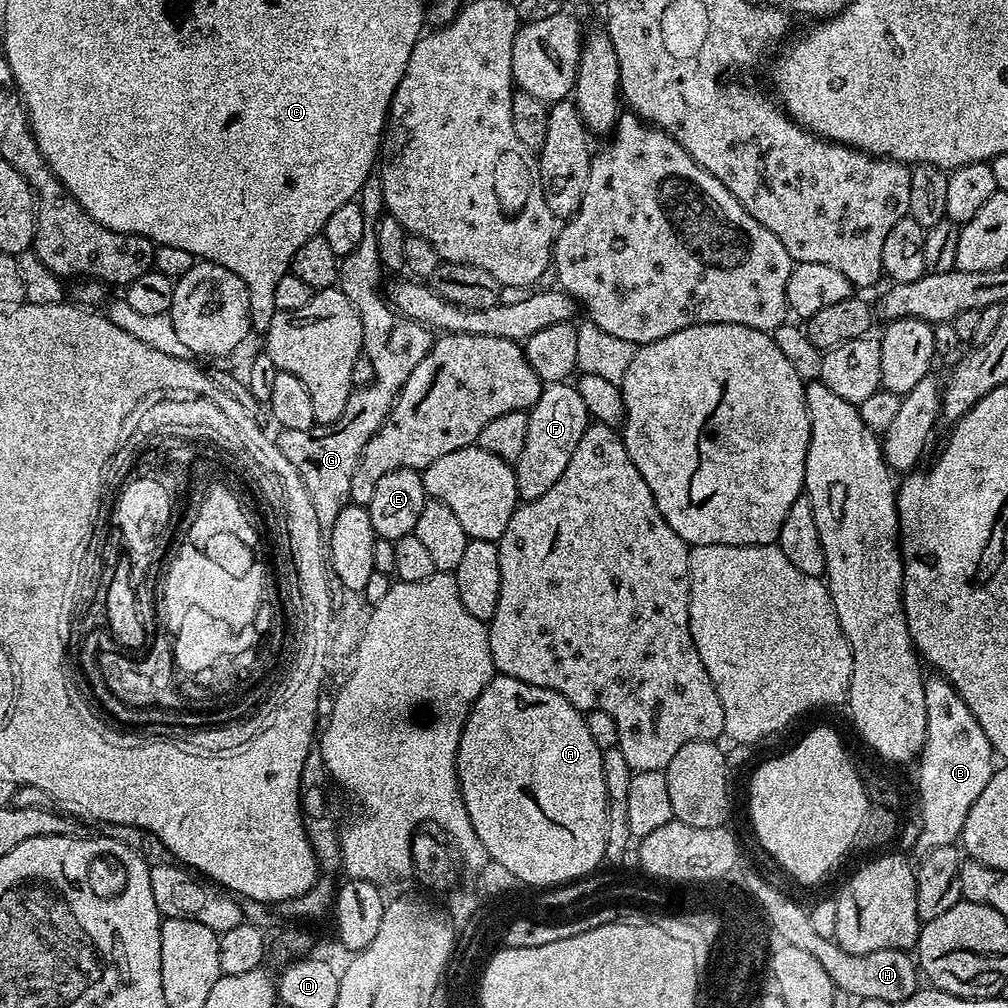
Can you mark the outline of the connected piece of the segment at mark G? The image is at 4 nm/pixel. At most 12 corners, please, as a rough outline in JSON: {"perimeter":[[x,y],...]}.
{"perimeter":[[376,233],[341,259],[371,383],[342,418],[279,433],[311,519],[334,530],[350,478],[434,343],[388,303]]}

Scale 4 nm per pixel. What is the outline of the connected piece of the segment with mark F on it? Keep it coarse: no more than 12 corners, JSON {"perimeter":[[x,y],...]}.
{"perimeter":[[571,383],[549,384],[528,412],[516,495],[542,498],[590,417]]}

